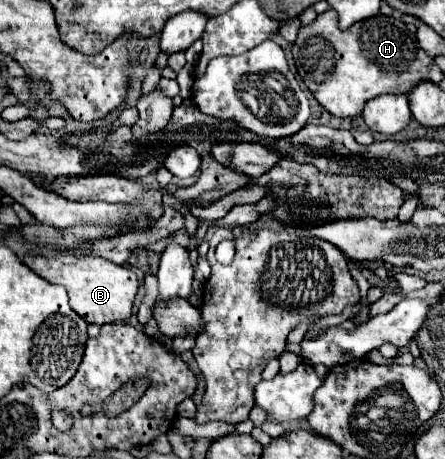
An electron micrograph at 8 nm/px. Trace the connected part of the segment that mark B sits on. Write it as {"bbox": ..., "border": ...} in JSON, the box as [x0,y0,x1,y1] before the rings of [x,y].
{"bbox":[23,255,139,325],"border":[[[37,255],[37,257],[25,257],[23,263],[29,265],[45,281],[53,285],[63,285],[69,293],[73,311],[81,315],[87,323],[95,325],[105,325],[111,321],[121,323],[131,317],[131,303],[139,289],[139,281],[133,269],[111,263],[103,257],[73,257],[73,255],[63,255],[55,259]]]}

